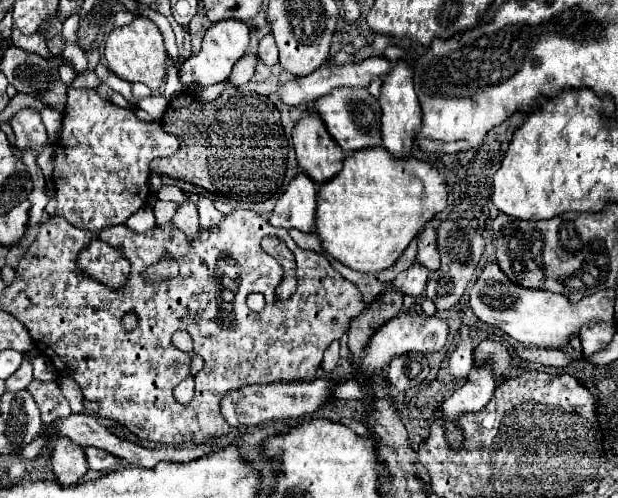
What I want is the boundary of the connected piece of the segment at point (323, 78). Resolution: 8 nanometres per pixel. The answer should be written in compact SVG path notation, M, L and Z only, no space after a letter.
M377 56L377 58L367 58L363 60L361 64L347 64L347 66L321 66L319 70L311 72L309 76L303 76L303 78L295 78L291 82L287 82L285 86L281 86L277 92L281 96L281 100L285 104L291 104L291 106L297 106L297 104L311 104L315 100L319 100L321 96L329 94L331 90L337 90L337 88L353 88L353 90L367 90L371 80L377 78L377 76L385 76L387 72L391 72L391 62L383 56Z

